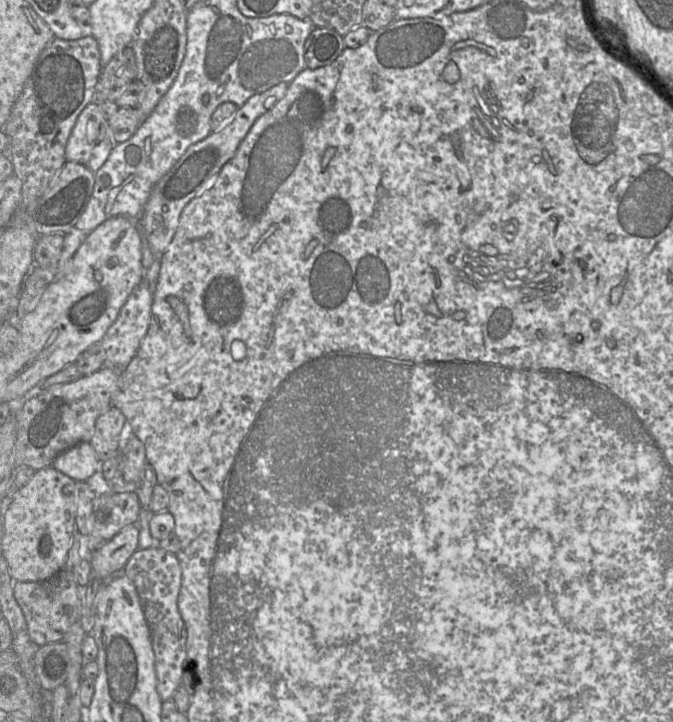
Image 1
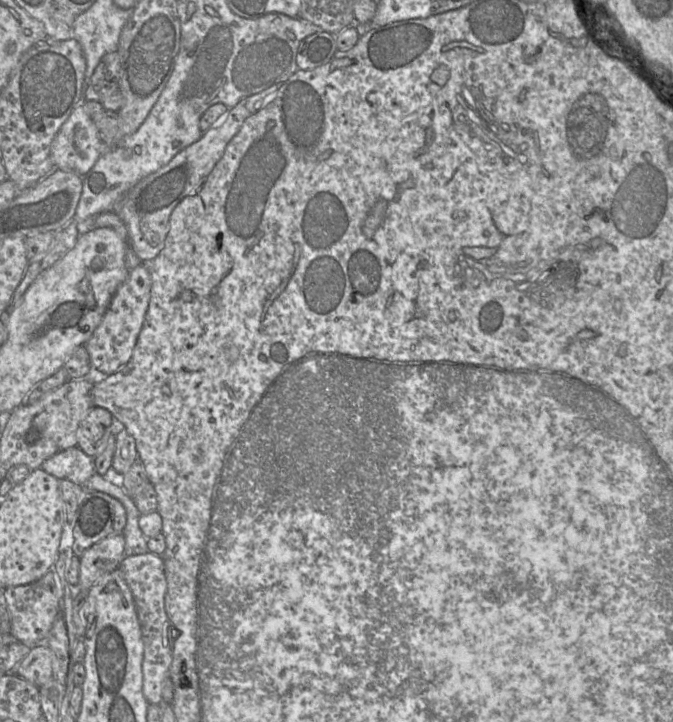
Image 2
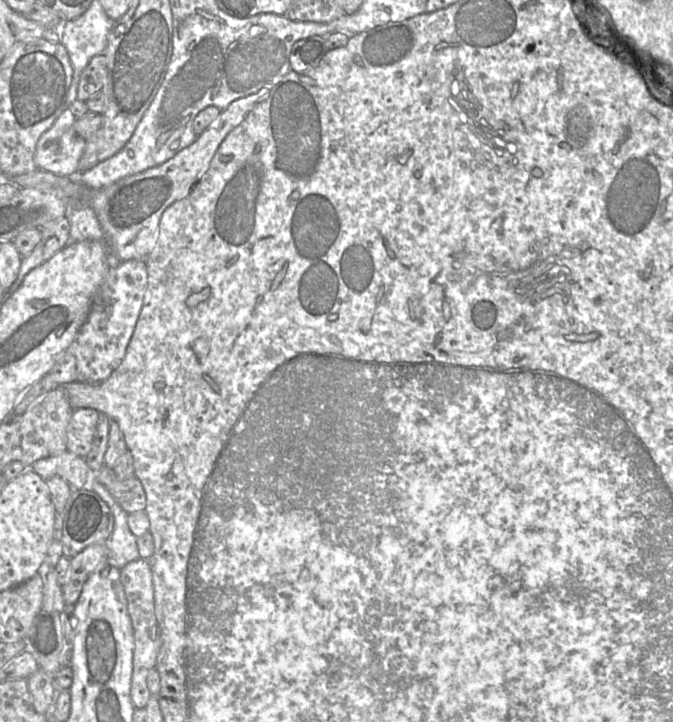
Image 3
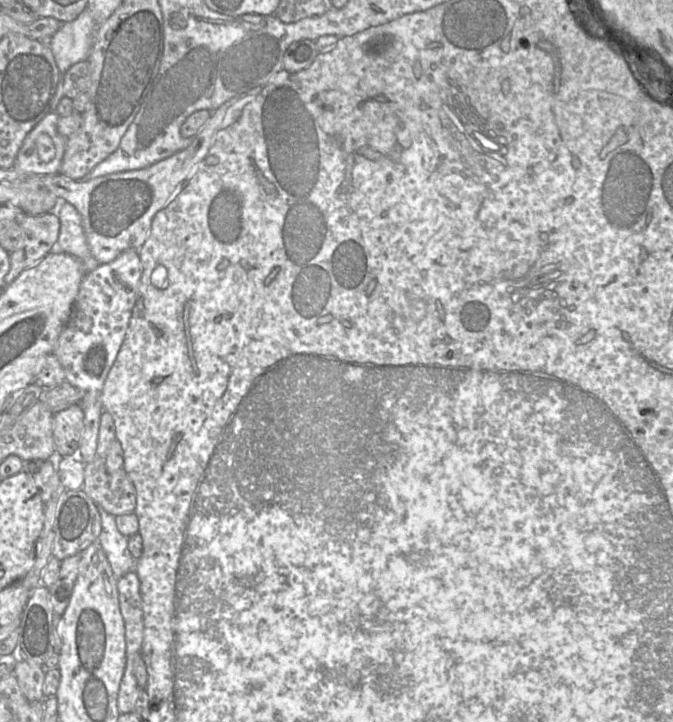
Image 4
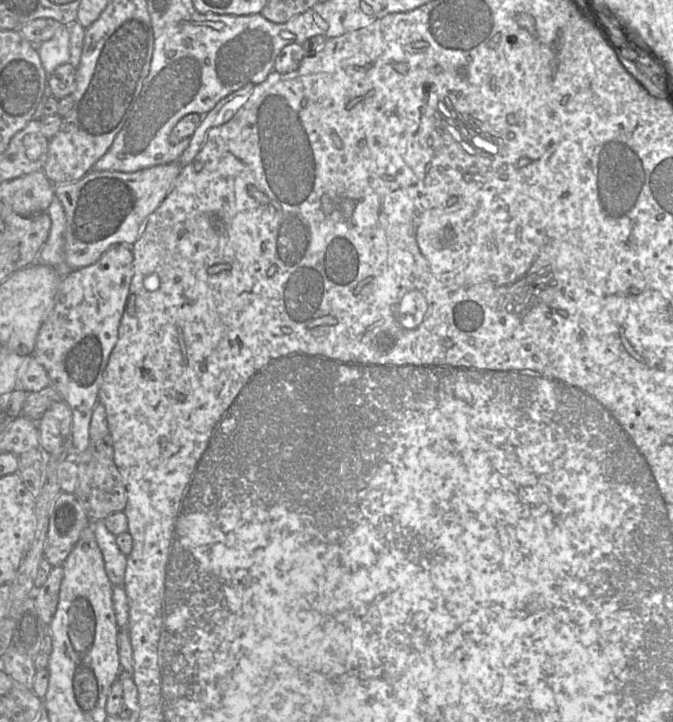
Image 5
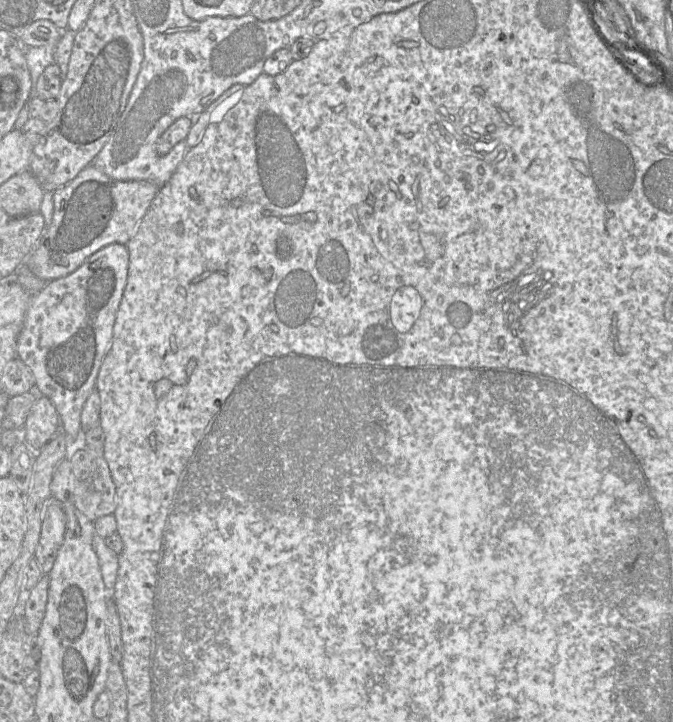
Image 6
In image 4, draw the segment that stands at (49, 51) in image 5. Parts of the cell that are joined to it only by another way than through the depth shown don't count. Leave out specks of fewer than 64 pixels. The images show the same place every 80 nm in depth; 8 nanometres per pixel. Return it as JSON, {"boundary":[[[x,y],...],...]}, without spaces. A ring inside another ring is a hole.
{"boundary":[[[88,9],[82,11],[73,21],[62,23],[52,36],[49,48],[56,65],[64,73],[72,65],[87,60],[97,23]]]}

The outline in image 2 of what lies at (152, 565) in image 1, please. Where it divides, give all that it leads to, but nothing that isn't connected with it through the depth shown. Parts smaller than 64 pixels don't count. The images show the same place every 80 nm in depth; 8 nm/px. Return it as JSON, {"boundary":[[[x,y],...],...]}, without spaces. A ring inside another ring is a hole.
{"boundary":[[[146,552],[124,557],[117,569],[120,569],[132,593],[141,627],[144,645],[142,692],[149,704],[158,704],[162,702],[163,686],[169,677],[173,661],[173,642],[178,635],[177,630],[168,619],[164,607],[164,598],[167,591],[164,562],[161,556]]]}

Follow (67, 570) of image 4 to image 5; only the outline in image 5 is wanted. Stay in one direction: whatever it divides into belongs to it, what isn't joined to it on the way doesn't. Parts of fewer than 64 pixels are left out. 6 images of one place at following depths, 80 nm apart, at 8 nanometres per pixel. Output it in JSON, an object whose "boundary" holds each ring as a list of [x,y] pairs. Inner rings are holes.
{"boundary":[[[62,565],[52,567],[46,581],[33,589],[32,595],[36,609],[46,624],[49,624],[56,612],[61,582],[64,576]]]}

